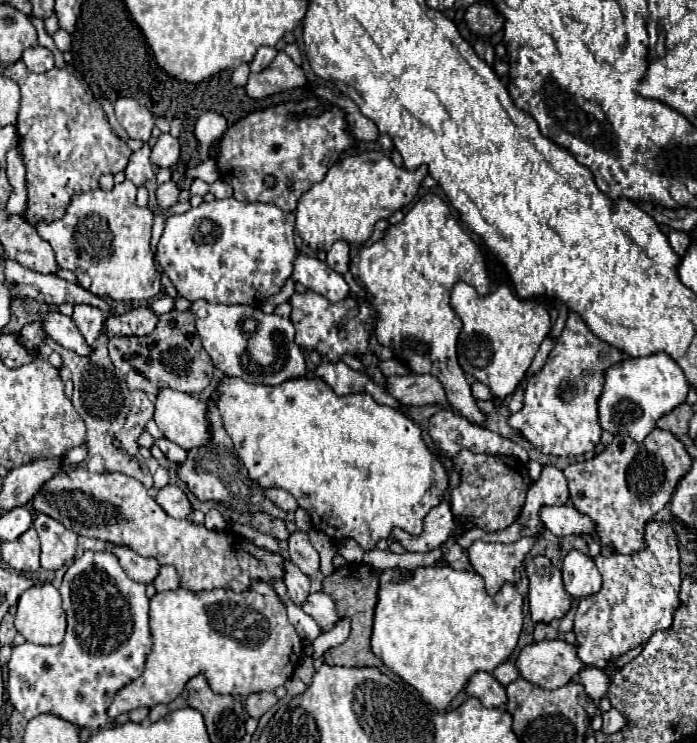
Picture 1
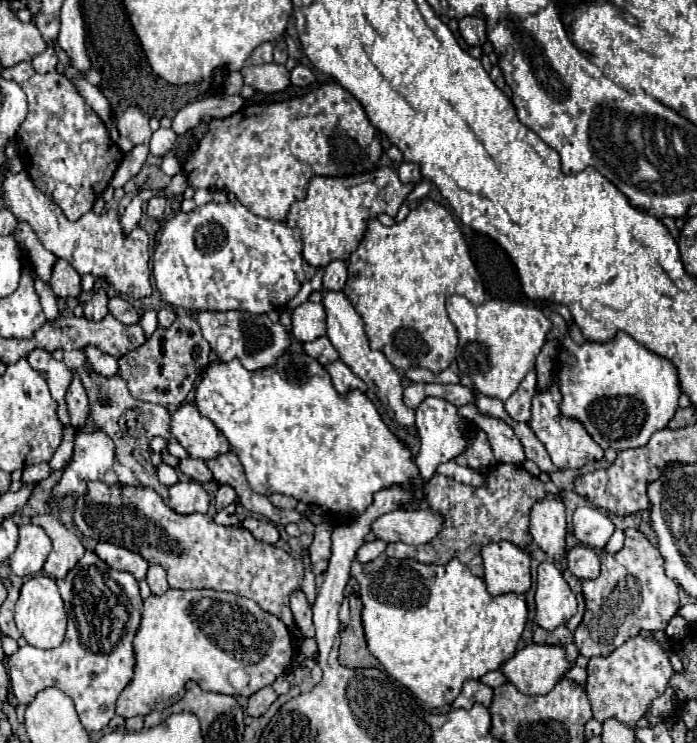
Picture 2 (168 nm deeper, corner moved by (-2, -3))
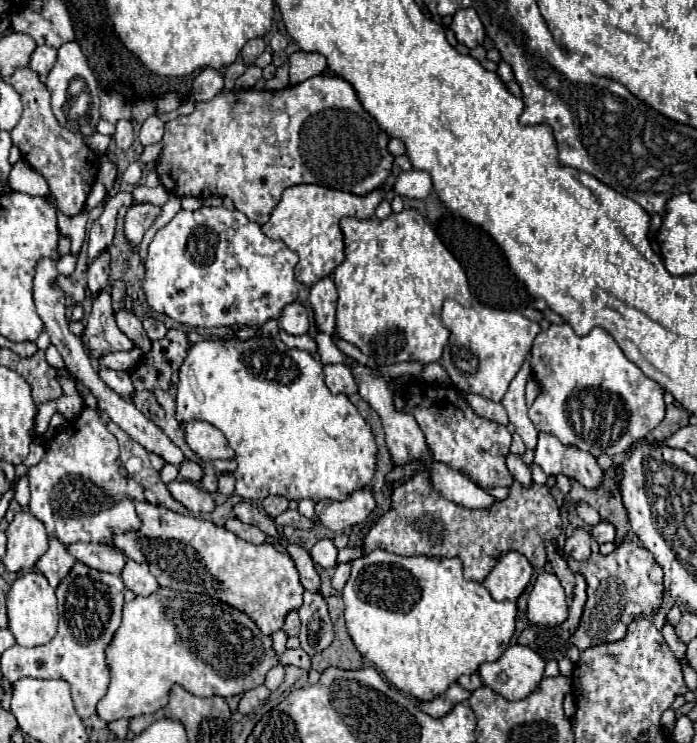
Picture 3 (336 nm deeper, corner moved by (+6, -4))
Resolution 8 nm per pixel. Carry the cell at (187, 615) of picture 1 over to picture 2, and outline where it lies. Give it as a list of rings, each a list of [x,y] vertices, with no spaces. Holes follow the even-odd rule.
[[[168,590],[162,596],[148,596],[144,600],[142,620],[138,632],[132,640],[136,664],[134,676],[116,700],[116,714],[122,718],[146,716],[158,706],[170,706],[178,702],[184,694],[184,684],[188,680],[198,682],[204,692],[218,692],[230,696],[252,696],[256,690],[270,686],[280,674],[284,674],[292,662],[294,646],[288,628],[272,614],[264,612],[256,602],[216,592],[216,590]],[[244,672],[244,680],[238,686],[234,674]]]

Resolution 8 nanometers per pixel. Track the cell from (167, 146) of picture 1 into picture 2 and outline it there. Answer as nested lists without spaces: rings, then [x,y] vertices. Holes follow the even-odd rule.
[[[158,128],[150,138],[150,152],[154,156],[164,156],[176,142],[176,134],[172,128]]]

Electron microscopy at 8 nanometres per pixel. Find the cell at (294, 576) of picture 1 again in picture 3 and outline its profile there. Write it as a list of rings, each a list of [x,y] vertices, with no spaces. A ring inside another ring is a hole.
[[[298,611],[288,613],[288,617],[286,617],[282,629],[284,629],[290,637],[292,637],[292,635],[298,635],[298,631],[300,631],[300,617],[298,617]]]

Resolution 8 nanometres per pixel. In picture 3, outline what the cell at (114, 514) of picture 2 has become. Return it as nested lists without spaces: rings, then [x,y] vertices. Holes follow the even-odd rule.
[[[136,501],[136,511],[138,519],[142,521],[142,527],[138,531],[112,535],[112,545],[138,563],[146,561],[150,573],[158,579],[160,587],[170,587],[190,593],[206,593],[210,597],[216,597],[252,617],[264,635],[276,633],[284,623],[284,617],[292,609],[298,609],[302,605],[304,587],[300,585],[294,561],[290,559],[288,553],[280,553],[274,545],[248,543],[236,537],[234,533],[226,531],[224,527],[214,525],[208,519],[202,519],[198,515],[180,515],[162,505],[152,505],[146,501]]]

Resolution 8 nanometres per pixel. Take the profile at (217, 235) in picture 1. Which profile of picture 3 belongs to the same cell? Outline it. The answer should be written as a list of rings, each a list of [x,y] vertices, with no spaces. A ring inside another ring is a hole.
[[[200,207],[198,211],[178,211],[176,217],[158,229],[152,243],[148,245],[146,277],[142,289],[146,293],[148,305],[172,317],[178,323],[190,327],[242,327],[258,325],[262,327],[268,319],[278,319],[280,311],[296,301],[298,281],[294,277],[294,267],[298,255],[284,245],[284,241],[270,239],[264,235],[262,225],[250,221],[238,209],[226,207]]]

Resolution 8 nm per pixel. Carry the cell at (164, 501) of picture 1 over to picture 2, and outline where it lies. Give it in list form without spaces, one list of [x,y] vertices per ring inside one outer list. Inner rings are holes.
[[[182,480],[170,486],[170,508],[180,512],[180,514],[194,514],[194,512],[208,512],[210,506],[210,496],[202,488],[200,482],[194,480]]]

